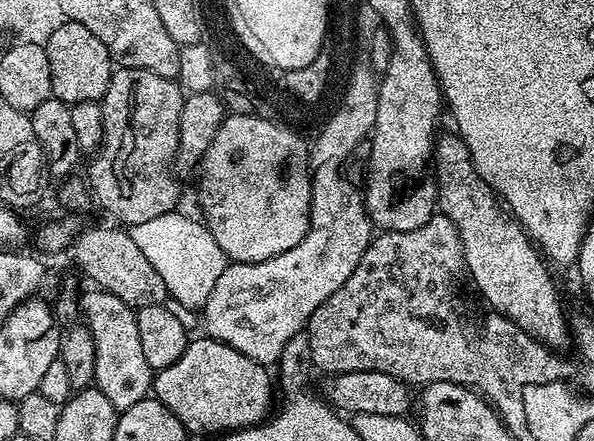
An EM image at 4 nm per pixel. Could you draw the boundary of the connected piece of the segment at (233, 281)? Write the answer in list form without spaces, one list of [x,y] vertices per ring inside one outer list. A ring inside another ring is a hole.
[[[362,65],[354,76],[349,111],[342,115],[344,123],[340,123],[340,129],[344,131],[342,135],[352,137],[326,139],[316,147],[320,163],[315,161],[315,167],[318,167],[318,179],[322,179],[322,183],[313,187],[306,237],[302,237],[294,249],[286,249],[286,253],[261,263],[229,262],[202,309],[202,327],[208,330],[205,331],[207,338],[222,341],[238,349],[238,353],[246,353],[246,357],[265,365],[272,365],[275,359],[277,362],[289,350],[291,343],[288,342],[307,328],[314,309],[318,309],[326,297],[342,289],[346,277],[354,273],[358,261],[362,261],[362,253],[366,253],[374,238],[374,224],[364,208],[361,188],[350,189],[350,185],[346,185],[346,177],[341,183],[328,183],[334,179],[328,177],[332,175],[332,169],[328,169],[332,167],[330,157],[340,157],[347,164],[354,149],[371,136],[372,126],[378,117],[380,85],[377,72]],[[332,143],[344,143],[348,147],[338,151],[332,149]]]

